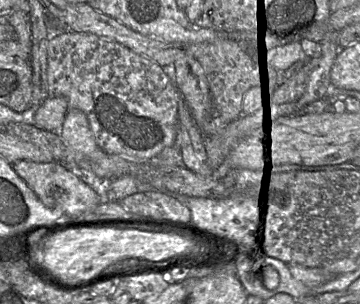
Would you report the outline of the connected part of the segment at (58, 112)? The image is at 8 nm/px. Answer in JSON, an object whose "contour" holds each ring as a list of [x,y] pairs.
{"contour":[[[49,96],[31,113],[31,123],[53,133],[59,133],[68,112],[64,96]]]}

